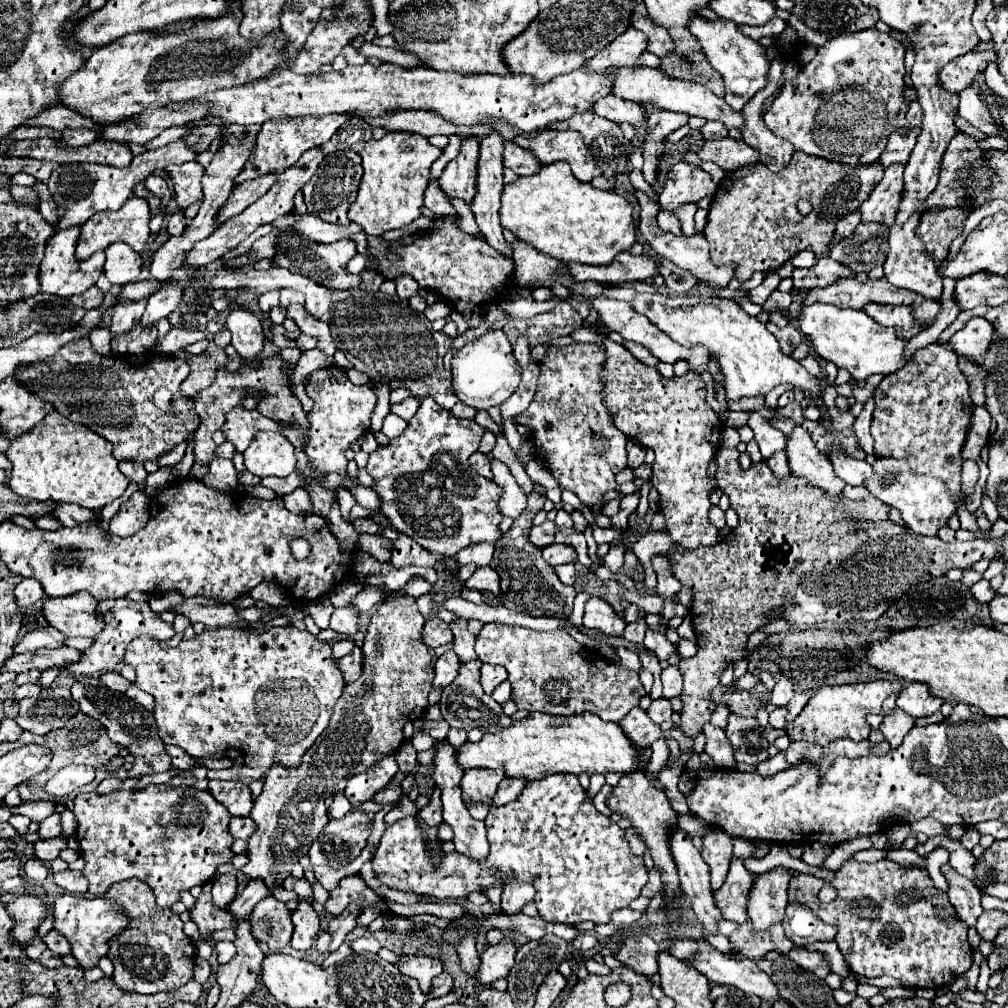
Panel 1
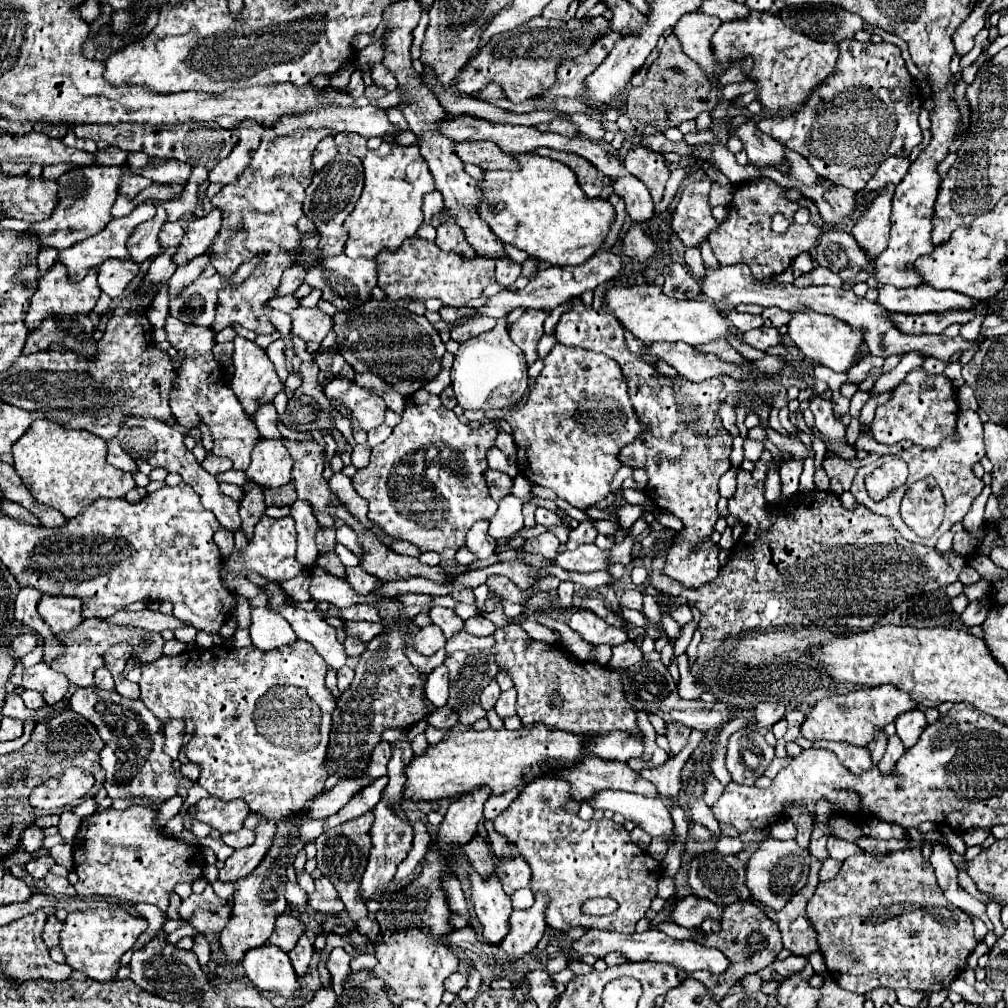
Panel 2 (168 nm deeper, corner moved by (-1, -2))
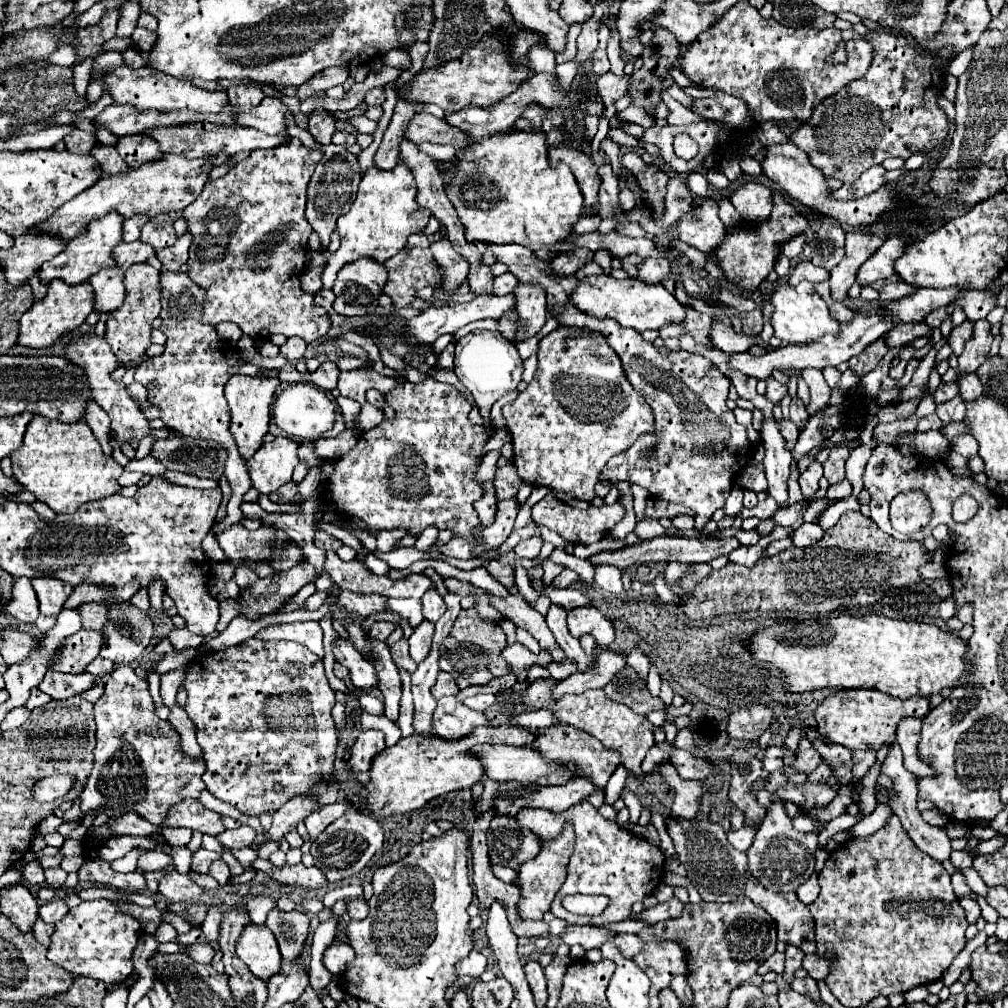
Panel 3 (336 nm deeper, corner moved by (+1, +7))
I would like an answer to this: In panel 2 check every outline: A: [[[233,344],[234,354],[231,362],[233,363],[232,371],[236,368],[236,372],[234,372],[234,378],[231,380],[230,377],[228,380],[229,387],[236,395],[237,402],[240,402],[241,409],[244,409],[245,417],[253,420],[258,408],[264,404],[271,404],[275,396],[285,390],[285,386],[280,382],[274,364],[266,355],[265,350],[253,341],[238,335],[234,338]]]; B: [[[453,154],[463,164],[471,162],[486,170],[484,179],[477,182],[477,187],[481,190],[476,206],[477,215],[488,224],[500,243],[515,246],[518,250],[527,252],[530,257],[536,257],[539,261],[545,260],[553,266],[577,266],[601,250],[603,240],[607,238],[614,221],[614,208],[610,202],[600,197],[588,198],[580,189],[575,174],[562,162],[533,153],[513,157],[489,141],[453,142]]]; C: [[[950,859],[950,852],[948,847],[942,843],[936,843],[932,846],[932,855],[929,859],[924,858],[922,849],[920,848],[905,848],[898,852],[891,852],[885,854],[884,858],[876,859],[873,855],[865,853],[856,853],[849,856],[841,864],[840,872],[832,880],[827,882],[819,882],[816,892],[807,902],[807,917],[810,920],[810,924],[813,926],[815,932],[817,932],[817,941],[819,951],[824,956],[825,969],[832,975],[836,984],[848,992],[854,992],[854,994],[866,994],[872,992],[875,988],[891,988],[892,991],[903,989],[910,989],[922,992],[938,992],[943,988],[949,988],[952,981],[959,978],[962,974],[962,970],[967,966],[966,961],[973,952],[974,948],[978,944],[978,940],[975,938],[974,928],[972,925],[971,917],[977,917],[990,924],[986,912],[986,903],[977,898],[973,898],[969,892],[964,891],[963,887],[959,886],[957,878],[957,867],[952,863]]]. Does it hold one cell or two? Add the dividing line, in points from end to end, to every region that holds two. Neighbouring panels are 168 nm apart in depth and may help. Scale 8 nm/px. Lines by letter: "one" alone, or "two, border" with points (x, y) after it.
A: one
B: two, border (515, 157), (516, 167), (513, 169), (486, 170)
C: two, border (929, 859), (928, 863), (931, 866), (940, 891), (949, 901), (970, 917)

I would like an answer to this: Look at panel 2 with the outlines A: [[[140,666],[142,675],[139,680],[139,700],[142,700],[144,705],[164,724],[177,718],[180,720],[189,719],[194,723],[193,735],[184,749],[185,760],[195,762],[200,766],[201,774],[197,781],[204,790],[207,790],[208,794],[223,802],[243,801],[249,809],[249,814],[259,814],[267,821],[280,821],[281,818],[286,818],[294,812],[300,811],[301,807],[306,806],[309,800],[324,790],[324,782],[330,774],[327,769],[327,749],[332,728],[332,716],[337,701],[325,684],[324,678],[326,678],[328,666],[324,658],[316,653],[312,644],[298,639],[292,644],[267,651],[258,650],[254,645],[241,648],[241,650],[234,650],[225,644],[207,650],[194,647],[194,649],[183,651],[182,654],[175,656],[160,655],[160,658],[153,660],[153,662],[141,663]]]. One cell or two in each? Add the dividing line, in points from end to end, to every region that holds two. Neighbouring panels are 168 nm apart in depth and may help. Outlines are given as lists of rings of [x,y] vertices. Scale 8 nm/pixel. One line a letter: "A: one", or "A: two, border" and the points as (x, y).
A: one

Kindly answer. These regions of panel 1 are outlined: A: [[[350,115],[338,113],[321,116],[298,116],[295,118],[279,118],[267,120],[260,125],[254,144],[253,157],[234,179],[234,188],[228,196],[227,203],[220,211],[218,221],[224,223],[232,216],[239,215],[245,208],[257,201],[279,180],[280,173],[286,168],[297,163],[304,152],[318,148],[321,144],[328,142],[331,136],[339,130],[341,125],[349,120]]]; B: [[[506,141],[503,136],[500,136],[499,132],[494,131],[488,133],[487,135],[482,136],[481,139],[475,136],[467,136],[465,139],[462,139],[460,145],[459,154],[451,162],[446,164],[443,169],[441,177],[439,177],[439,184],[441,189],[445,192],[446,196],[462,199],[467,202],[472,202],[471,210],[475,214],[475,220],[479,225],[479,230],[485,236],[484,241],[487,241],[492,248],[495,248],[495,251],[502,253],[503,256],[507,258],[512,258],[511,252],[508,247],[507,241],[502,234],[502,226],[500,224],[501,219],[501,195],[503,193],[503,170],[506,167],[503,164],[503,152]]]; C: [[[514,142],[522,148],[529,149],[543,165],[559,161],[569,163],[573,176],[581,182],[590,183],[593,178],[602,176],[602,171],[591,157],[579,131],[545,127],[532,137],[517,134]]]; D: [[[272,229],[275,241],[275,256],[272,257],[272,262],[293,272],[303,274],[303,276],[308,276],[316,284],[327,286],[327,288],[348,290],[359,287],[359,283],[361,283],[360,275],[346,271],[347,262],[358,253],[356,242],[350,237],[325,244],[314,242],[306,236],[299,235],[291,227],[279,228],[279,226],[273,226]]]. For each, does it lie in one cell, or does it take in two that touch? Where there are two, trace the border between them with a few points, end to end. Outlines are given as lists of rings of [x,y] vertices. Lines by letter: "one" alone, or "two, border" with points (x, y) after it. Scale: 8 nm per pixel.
A: two, border (279, 173), (271, 171), (234, 185)
B: two, border (480, 139), (476, 163), (475, 194), (472, 197), (472, 201)
C: one
D: one

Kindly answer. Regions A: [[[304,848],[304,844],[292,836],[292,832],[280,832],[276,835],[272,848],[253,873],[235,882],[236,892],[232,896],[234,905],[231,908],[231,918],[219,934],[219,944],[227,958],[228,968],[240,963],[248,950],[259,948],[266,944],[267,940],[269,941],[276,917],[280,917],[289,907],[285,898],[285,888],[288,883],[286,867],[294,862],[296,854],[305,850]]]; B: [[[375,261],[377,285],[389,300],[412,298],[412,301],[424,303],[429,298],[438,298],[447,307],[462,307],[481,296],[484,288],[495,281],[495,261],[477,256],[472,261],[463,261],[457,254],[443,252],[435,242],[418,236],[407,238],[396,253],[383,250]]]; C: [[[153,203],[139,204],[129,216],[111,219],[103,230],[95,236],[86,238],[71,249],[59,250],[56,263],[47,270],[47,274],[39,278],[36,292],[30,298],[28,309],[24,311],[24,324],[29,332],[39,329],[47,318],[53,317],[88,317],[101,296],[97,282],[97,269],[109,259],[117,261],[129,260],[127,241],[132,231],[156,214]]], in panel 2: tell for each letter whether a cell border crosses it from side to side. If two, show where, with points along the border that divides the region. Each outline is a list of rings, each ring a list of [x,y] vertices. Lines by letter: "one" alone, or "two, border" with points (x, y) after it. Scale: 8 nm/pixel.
A: one
B: one
C: two, border (56, 261), (64, 266), (67, 277), (72, 282), (79, 281), (92, 268), (96, 269)

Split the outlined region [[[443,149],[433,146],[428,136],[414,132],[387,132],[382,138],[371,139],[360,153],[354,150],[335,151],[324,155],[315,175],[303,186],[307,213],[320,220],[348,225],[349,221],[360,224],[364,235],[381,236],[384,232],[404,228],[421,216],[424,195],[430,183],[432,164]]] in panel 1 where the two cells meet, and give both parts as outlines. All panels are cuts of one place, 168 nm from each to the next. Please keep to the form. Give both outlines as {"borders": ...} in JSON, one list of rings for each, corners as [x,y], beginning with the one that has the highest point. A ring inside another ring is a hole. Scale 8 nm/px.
{"borders":[[[[387,132],[382,138],[369,140],[360,152],[364,173],[357,199],[349,208],[349,220],[360,224],[364,235],[374,236],[411,224],[421,216],[432,164],[442,152],[443,149],[429,142],[428,136],[414,132]]],[[[354,150],[335,151],[324,155],[315,175],[302,189],[304,203],[307,204],[307,213],[318,216],[320,220],[348,225],[349,208],[357,199],[363,173],[361,155]]]]}

